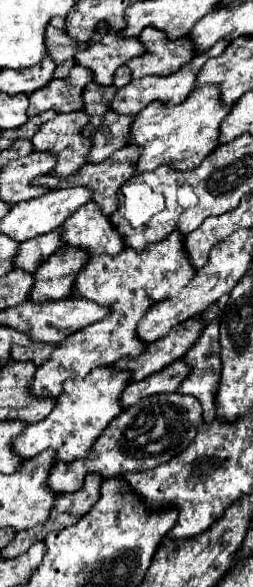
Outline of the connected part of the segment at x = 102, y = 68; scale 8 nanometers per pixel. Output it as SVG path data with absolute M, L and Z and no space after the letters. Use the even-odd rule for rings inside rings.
M97 32L97 36L93 36L81 52L77 52L77 64L89 68L97 84L111 86L115 70L143 52L145 48L137 38L119 38L117 34Z

